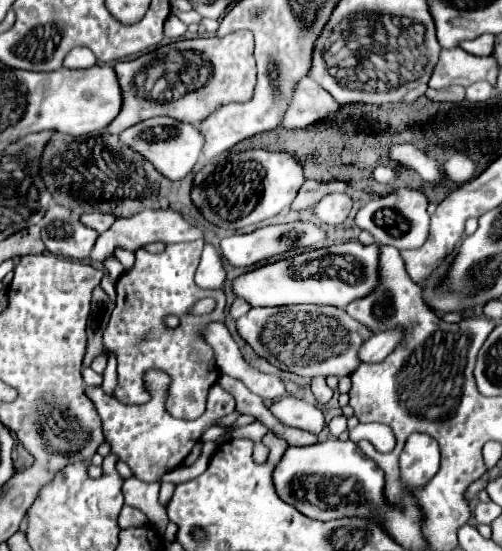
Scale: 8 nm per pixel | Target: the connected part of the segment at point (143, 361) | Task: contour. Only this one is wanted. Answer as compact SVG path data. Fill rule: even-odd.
M199 240L169 244L163 254L137 250L135 266L117 280L116 306L103 334L103 342L117 356L119 384L115 388L115 398L119 402L145 404L149 400L149 392L143 388L141 378L149 368L161 368L173 376L173 384L169 386L167 412L183 420L197 420L205 412L207 392L217 382L219 370L215 364L215 354L201 336L201 330L205 330L209 322L225 322L227 298L223 290L203 290L195 284L195 270L202 250ZM205 296L213 296L217 300L215 312L199 318L189 316L187 310ZM167 315L181 318L181 324L175 330L165 326L164 318Z

